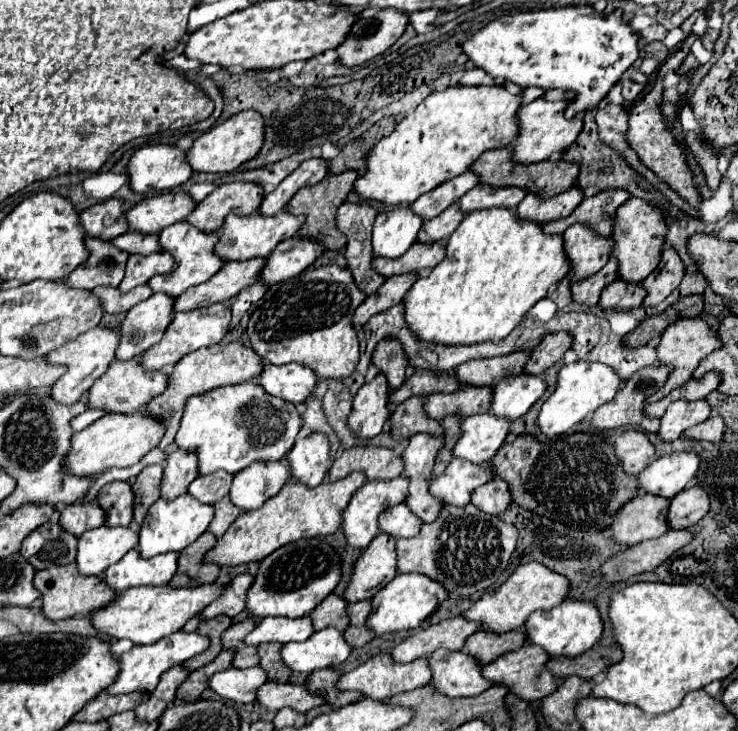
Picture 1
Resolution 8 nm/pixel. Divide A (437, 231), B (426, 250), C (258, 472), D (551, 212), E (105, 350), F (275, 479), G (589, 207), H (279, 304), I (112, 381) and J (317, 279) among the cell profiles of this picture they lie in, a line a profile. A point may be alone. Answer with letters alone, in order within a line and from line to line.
A
B
C F
D
E
G
H J
I

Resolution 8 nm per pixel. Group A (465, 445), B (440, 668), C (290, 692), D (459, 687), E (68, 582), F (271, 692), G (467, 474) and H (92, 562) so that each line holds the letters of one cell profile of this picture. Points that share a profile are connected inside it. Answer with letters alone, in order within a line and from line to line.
A
B D
C F
E
G
H

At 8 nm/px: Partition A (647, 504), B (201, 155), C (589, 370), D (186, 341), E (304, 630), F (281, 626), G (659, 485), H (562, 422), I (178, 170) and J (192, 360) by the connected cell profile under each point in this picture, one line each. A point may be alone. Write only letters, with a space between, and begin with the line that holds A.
A
B
C H
D
E F
G
I
J

